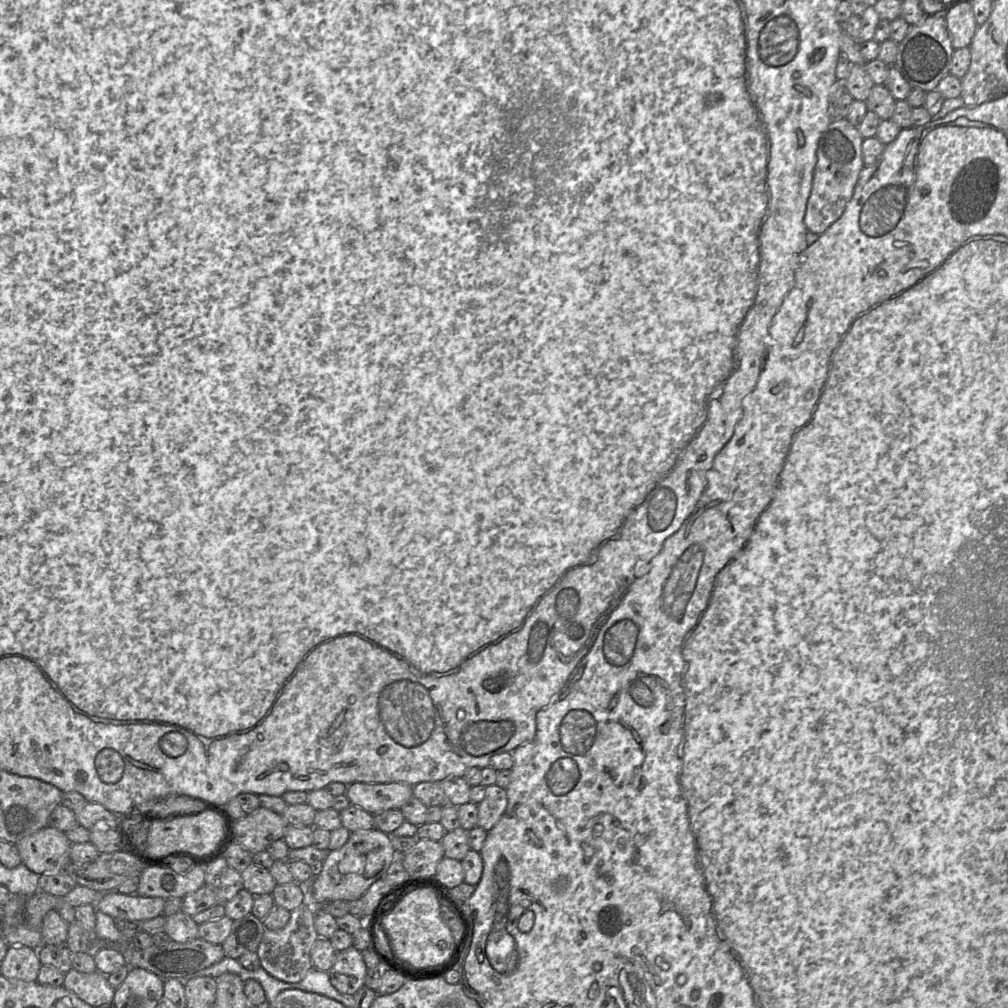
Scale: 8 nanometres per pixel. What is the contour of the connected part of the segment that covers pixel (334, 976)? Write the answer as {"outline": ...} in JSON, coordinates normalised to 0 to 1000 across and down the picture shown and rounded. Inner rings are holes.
{"outline":[[[349,938],[333,945],[325,966],[329,978],[336,985],[350,988],[361,978],[364,962],[359,945]]]}

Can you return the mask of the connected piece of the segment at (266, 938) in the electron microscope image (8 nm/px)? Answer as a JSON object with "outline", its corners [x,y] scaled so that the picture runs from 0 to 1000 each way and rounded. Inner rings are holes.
{"outline":[[[306,892],[306,895],[302,895],[289,905],[288,912],[281,921],[276,923],[266,923],[263,921],[261,930],[255,941],[255,947],[258,952],[259,959],[267,967],[281,974],[295,975],[298,974],[310,961],[308,945],[312,935],[315,932],[312,918],[313,906],[313,901]]]}

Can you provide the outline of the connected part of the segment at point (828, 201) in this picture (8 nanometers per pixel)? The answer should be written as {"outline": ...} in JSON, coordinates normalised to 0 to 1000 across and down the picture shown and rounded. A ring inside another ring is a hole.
{"outline":[[[825,118],[813,137],[806,187],[801,199],[799,224],[812,233],[819,229],[836,211],[857,166],[856,136],[840,118]]]}

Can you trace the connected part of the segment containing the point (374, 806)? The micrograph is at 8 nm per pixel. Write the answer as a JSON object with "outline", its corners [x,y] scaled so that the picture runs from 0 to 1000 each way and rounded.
{"outline":[[[351,777],[344,779],[347,799],[368,809],[385,804],[397,804],[409,791],[410,781],[396,777]]]}

